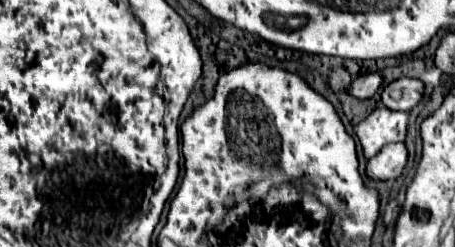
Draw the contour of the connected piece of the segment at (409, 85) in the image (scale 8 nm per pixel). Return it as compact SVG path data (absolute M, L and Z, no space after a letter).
M399 78L385 86L381 94L383 106L389 106L391 110L411 112L425 96L425 84L415 78Z

